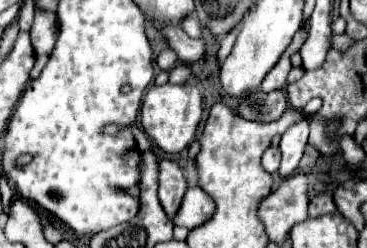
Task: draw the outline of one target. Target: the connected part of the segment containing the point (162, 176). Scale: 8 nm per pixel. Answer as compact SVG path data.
M160 160L158 162L158 198L168 214L168 218L174 218L184 194L186 194L186 178L180 170L180 166L172 160Z

